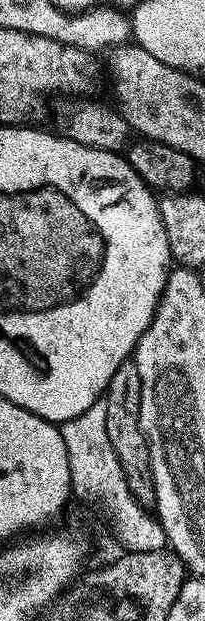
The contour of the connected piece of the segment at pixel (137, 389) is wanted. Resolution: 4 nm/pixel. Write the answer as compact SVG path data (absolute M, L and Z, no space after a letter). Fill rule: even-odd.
M136 360L124 361L111 375L111 383L105 388L103 399L107 403L107 439L111 439L111 447L115 447L115 455L123 467L123 475L127 479L127 487L131 487L131 495L143 508L152 510L157 503L155 483L151 471L151 455L145 433L141 430L141 396L143 383L139 379L139 367Z

